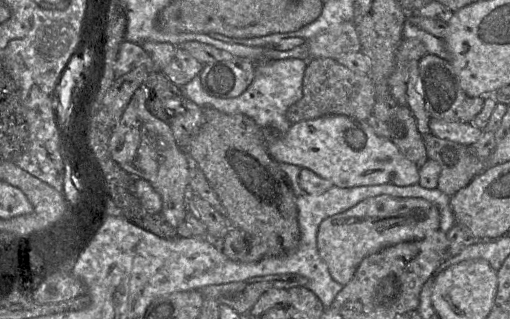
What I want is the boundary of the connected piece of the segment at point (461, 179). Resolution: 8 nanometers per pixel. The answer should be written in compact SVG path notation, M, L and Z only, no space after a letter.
M432 133L422 136L422 140L427 157L437 162L441 169L437 189L450 197L466 187L475 176L488 169L487 159L477 158L470 152L468 146L435 137Z

